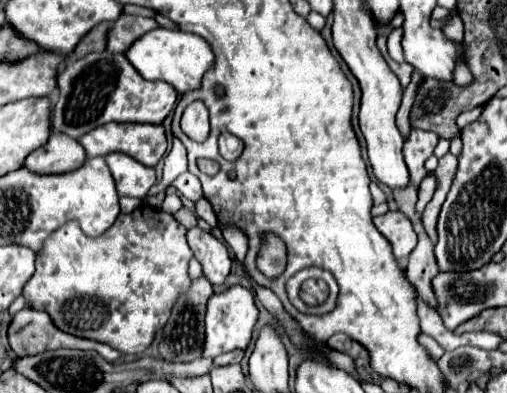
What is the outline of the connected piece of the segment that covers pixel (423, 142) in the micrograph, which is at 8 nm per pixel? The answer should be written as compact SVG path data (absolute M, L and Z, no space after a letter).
M410 129L408 139L404 143L404 161L408 165L412 185L420 185L420 181L428 175L424 169L424 161L434 153L440 137L434 131L424 131L424 129Z

